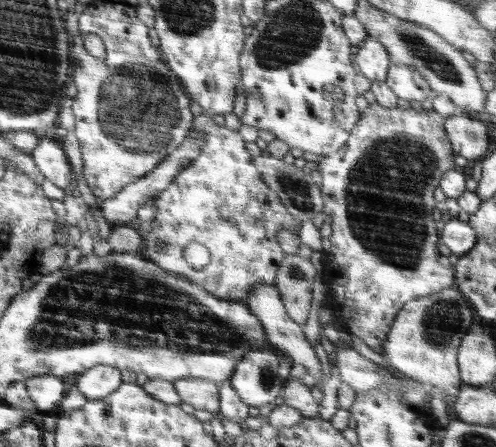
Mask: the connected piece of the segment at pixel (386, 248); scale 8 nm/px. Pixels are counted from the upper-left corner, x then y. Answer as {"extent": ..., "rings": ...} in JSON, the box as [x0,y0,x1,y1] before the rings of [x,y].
{"extent":[317,103,458,354],"rings":[[[373,103],[369,104],[362,111],[362,118],[357,122],[355,128],[352,130],[349,140],[346,144],[338,149],[336,152],[330,153],[329,156],[321,158],[322,162],[318,164],[317,170],[322,176],[321,197],[323,199],[323,212],[332,216],[332,235],[329,238],[331,249],[330,253],[323,253],[324,256],[324,284],[327,288],[326,297],[329,298],[329,306],[334,316],[340,318],[342,327],[340,330],[346,330],[347,333],[355,334],[356,336],[364,340],[364,344],[367,344],[372,350],[383,354],[386,340],[388,340],[389,330],[393,326],[393,322],[397,318],[397,314],[401,312],[409,301],[413,301],[418,297],[430,296],[431,294],[440,292],[442,288],[453,288],[454,273],[452,270],[452,264],[448,257],[442,256],[438,252],[438,237],[441,236],[441,231],[438,233],[435,220],[430,220],[430,214],[434,210],[434,198],[432,198],[432,192],[438,188],[438,182],[441,182],[440,178],[444,177],[449,170],[458,170],[458,153],[453,149],[447,132],[443,124],[444,118],[436,111],[425,112],[419,109],[418,106],[414,106],[411,109],[400,109],[399,106],[392,108],[386,108],[381,104]]]}

